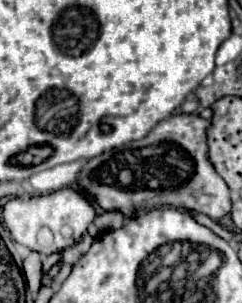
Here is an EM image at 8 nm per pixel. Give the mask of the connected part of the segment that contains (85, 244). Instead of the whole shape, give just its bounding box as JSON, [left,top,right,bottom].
[62,235,94,263]

